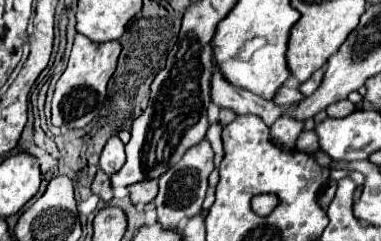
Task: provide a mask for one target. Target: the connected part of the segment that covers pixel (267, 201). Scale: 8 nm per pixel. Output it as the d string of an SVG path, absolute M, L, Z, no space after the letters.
M260 194L252 200L252 210L258 214L258 216L268 216L272 210L274 210L274 204L278 204L278 200L274 200L274 196L270 194Z

